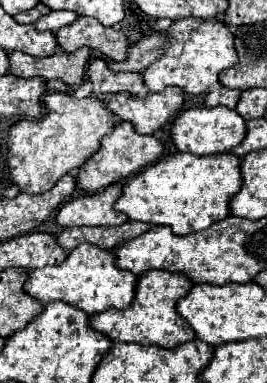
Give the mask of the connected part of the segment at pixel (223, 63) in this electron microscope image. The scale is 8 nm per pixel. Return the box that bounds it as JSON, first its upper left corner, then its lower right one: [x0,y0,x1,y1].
[141,18,237,94]

